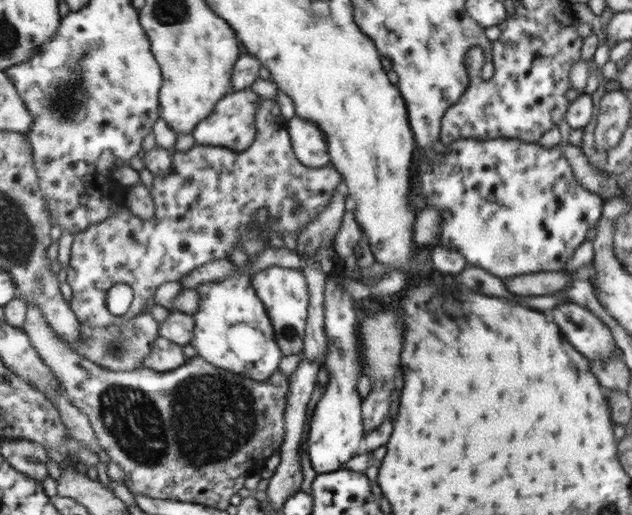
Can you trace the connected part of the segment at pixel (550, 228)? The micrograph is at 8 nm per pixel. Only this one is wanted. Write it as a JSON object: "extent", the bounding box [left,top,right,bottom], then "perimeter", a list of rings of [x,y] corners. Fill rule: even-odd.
{"extent":[417,137,604,280],"perimeter":[[[503,137],[457,139],[433,162],[421,155],[417,194],[425,199],[426,208],[441,212],[442,231],[437,247],[455,250],[465,259],[466,265],[483,268],[502,280],[522,274],[564,270],[577,246],[585,241],[586,231],[601,217],[604,202],[575,182],[569,163],[557,146],[541,148],[537,142]]]}

